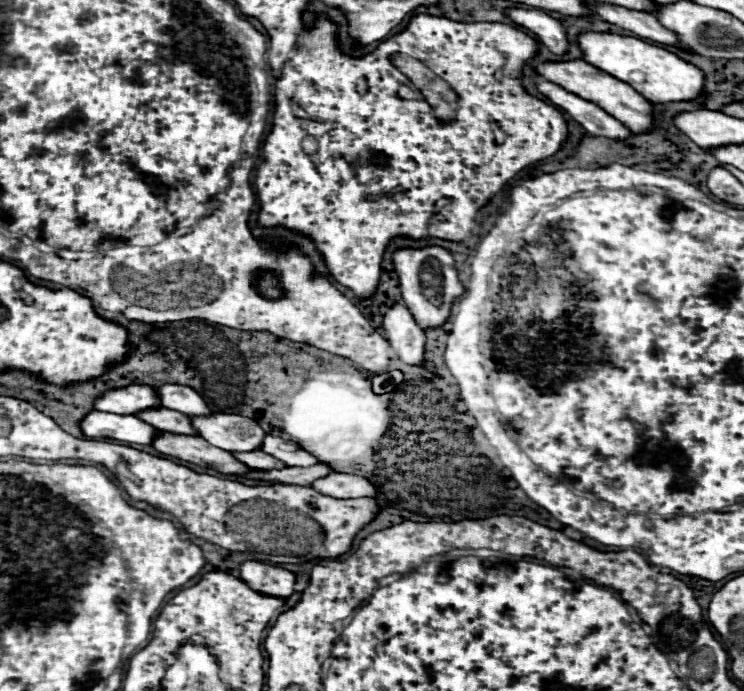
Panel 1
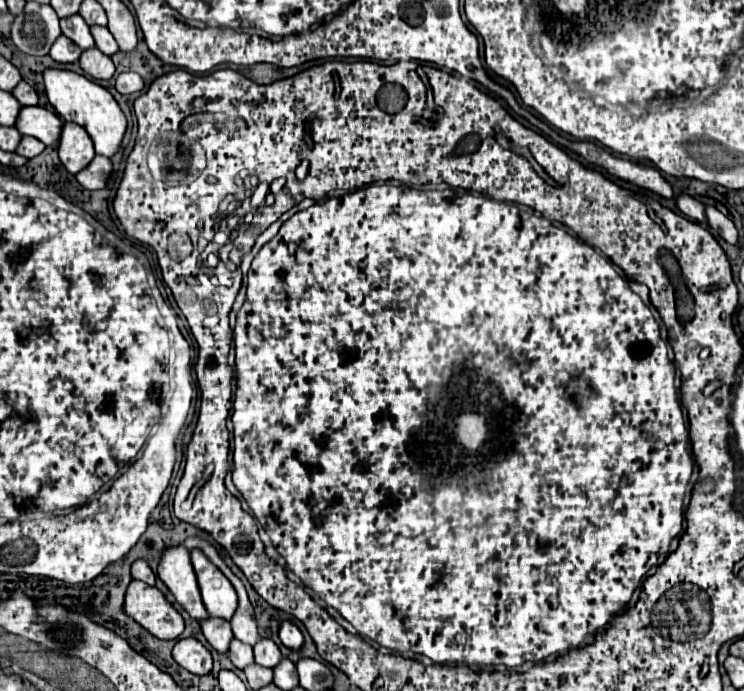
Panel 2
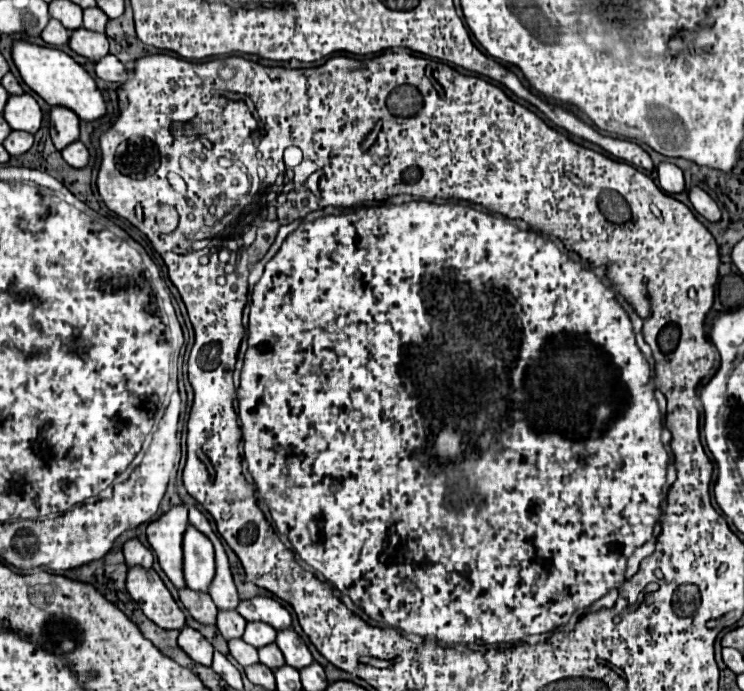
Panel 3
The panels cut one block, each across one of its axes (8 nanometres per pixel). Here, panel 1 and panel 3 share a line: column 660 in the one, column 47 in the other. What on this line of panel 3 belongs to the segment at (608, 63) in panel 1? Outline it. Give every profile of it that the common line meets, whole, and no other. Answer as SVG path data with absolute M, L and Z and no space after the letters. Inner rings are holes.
M14 40L12 58L14 58L14 64L16 64L22 80L40 98L44 98L50 106L70 108L84 122L94 122L106 114L106 102L104 102L102 92L98 90L94 78L78 62L74 62L68 54L64 54L60 50L52 50L52 48L34 46L26 40Z

